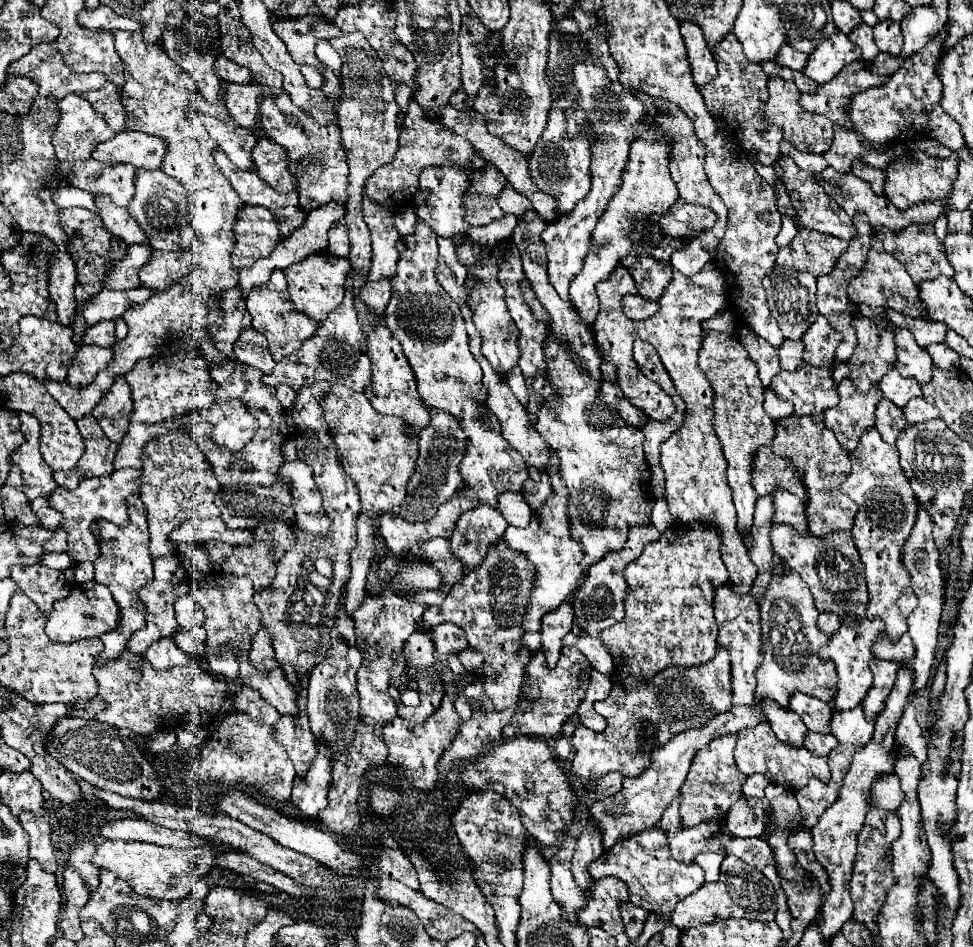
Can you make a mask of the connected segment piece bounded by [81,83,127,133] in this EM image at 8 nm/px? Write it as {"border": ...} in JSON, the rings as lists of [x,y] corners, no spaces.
{"border":[[[107,83],[101,89],[95,91],[87,91],[81,97],[85,97],[87,101],[91,101],[91,105],[105,115],[107,125],[111,129],[115,129],[115,133],[119,131],[127,131],[127,111],[123,109],[123,99],[121,99],[121,89],[115,89],[115,85]]]}

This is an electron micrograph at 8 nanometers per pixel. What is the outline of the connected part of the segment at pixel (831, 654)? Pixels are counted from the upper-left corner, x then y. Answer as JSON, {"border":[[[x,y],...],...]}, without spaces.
{"border":[[[865,617],[863,621],[841,621],[841,627],[829,637],[829,645],[823,647],[821,657],[835,659],[839,683],[837,683],[837,697],[835,697],[835,709],[853,709],[863,701],[871,687],[871,669],[869,661],[871,655],[871,641],[883,631],[883,621],[871,621]]]}

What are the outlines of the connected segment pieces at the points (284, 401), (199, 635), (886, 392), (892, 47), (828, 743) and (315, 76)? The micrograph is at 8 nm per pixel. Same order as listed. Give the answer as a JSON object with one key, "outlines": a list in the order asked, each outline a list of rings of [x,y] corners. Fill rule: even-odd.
{"outlines":[[[[279,385],[276,387],[277,398],[283,407],[293,407],[293,401],[295,401],[295,391],[288,385]]],[[[195,627],[191,631],[177,631],[171,635],[177,647],[181,647],[185,653],[197,659],[197,655],[205,653],[205,631]]],[[[891,369],[879,383],[879,389],[885,399],[893,401],[897,407],[905,407],[911,397],[921,397],[921,385],[915,379],[901,377],[895,369]]],[[[879,21],[875,27],[875,43],[879,51],[885,51],[889,55],[899,55],[903,47],[903,35],[897,21]]],[[[807,731],[805,747],[815,755],[827,755],[831,749],[837,747],[837,739],[831,733],[813,733]]],[[[301,67],[303,75],[305,75],[305,80],[307,81],[308,86],[314,88],[321,88],[324,83],[324,77],[321,77],[321,73],[315,69],[315,67]]]]}

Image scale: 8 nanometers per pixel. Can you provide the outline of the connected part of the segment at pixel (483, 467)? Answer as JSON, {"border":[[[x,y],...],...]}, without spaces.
{"border":[[[443,163],[439,167],[427,167],[419,175],[419,191],[413,197],[417,211],[417,227],[409,237],[397,241],[399,265],[397,275],[391,279],[393,291],[387,309],[385,321],[395,339],[401,343],[405,357],[415,373],[417,389],[423,403],[429,409],[439,409],[449,415],[459,417],[461,429],[467,435],[467,449],[459,471],[463,475],[465,489],[461,491],[461,501],[465,503],[443,503],[439,513],[427,521],[407,521],[395,513],[383,513],[379,517],[381,535],[387,541],[387,547],[395,555],[405,555],[411,547],[419,547],[433,537],[451,539],[455,521],[467,509],[477,507],[479,503],[497,507],[497,495],[501,491],[521,491],[527,479],[527,463],[523,457],[501,437],[501,427],[493,413],[481,413],[477,403],[485,403],[487,389],[483,387],[483,373],[475,355],[469,349],[469,337],[465,331],[463,315],[439,285],[435,277],[437,269],[437,239],[453,237],[453,233],[467,233],[469,223],[463,219],[461,195],[469,187],[471,171],[463,169],[457,163]]]}

